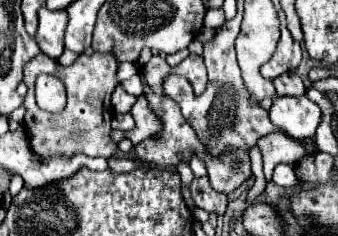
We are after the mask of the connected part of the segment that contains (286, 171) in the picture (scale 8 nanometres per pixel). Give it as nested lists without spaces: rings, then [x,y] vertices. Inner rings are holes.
[[[279,163],[277,167],[275,167],[275,171],[273,171],[273,183],[275,185],[281,185],[281,187],[285,187],[285,189],[299,189],[301,187],[301,183],[299,183],[299,177],[297,177],[297,173],[295,173],[295,167],[291,167],[291,165],[285,165],[285,163]]]

